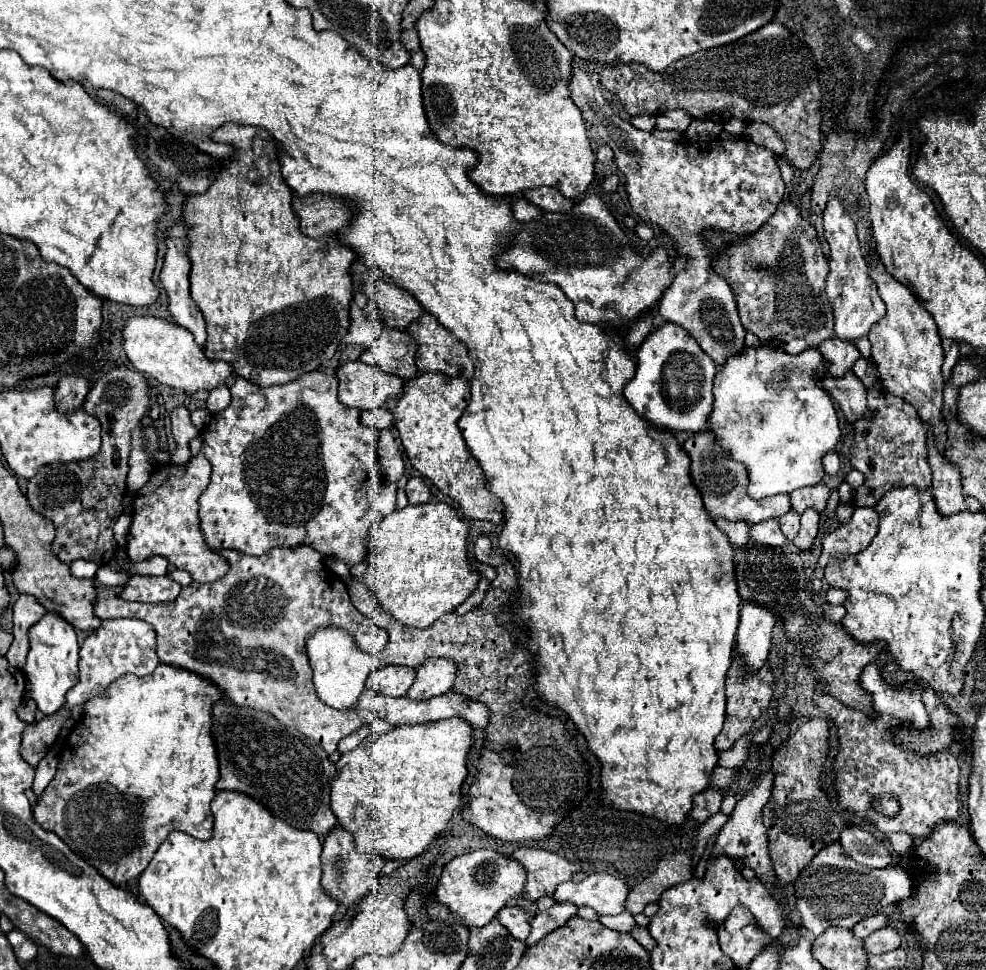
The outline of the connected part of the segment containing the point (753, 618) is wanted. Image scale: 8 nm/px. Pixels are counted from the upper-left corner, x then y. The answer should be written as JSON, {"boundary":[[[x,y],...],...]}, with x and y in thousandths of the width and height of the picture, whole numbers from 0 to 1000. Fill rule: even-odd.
{"boundary":[[[762,619],[752,621],[752,639],[745,670],[756,678],[760,695],[770,691],[778,680],[784,645],[786,635],[782,635],[782,629]]]}

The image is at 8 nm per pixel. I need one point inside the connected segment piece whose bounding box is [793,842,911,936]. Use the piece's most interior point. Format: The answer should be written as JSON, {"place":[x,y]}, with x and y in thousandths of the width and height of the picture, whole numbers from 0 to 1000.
{"place":[845,918]}

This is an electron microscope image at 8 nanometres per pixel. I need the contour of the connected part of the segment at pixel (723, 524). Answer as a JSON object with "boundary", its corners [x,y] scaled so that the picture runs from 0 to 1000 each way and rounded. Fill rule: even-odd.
{"boundary":[[[725,534],[725,540],[731,544],[731,548],[737,551],[739,559],[745,563],[745,565],[754,565],[760,561],[762,557],[762,551],[760,551],[760,540],[754,538],[754,536],[747,536],[747,538],[739,538],[735,534]]]}

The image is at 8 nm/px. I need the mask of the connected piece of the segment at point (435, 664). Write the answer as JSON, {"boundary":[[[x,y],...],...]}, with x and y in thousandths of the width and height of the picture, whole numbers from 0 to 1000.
{"boundary":[[[433,678],[425,689],[419,707],[413,718],[419,722],[431,722],[449,715],[459,709],[463,685],[457,678]]]}

